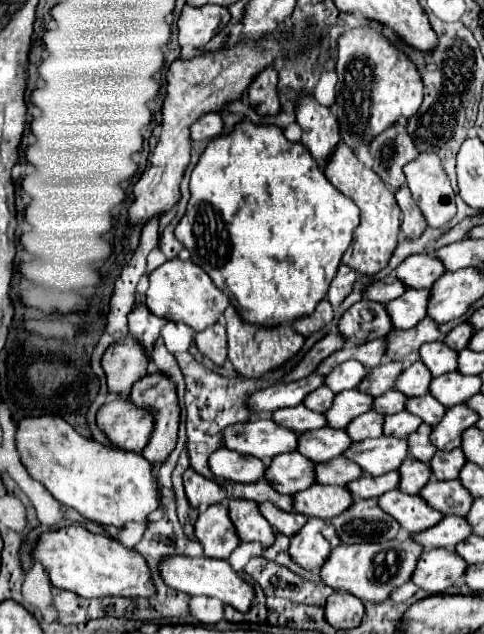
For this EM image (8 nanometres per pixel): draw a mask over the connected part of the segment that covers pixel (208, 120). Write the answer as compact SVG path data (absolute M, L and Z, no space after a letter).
M208 113L200 117L198 123L192 125L192 141L204 141L204 139L216 139L224 131L224 123L218 113Z

